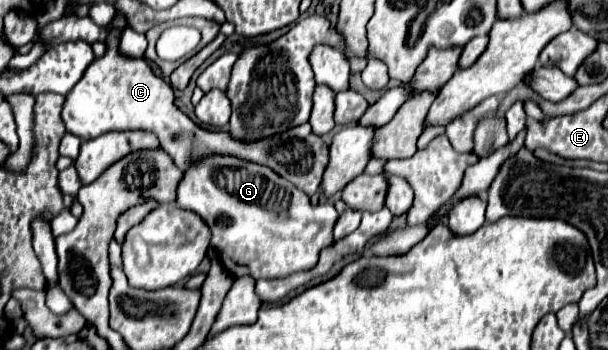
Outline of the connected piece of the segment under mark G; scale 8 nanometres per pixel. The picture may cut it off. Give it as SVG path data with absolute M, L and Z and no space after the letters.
M209 157L195 163L179 183L177 205L195 211L209 225L213 235L211 245L233 277L251 275L253 279L277 279L311 269L319 259L319 251L333 243L333 223L337 219L333 203L319 203L313 207L303 191L287 183L287 179L279 177L269 167L241 161L237 157Z

